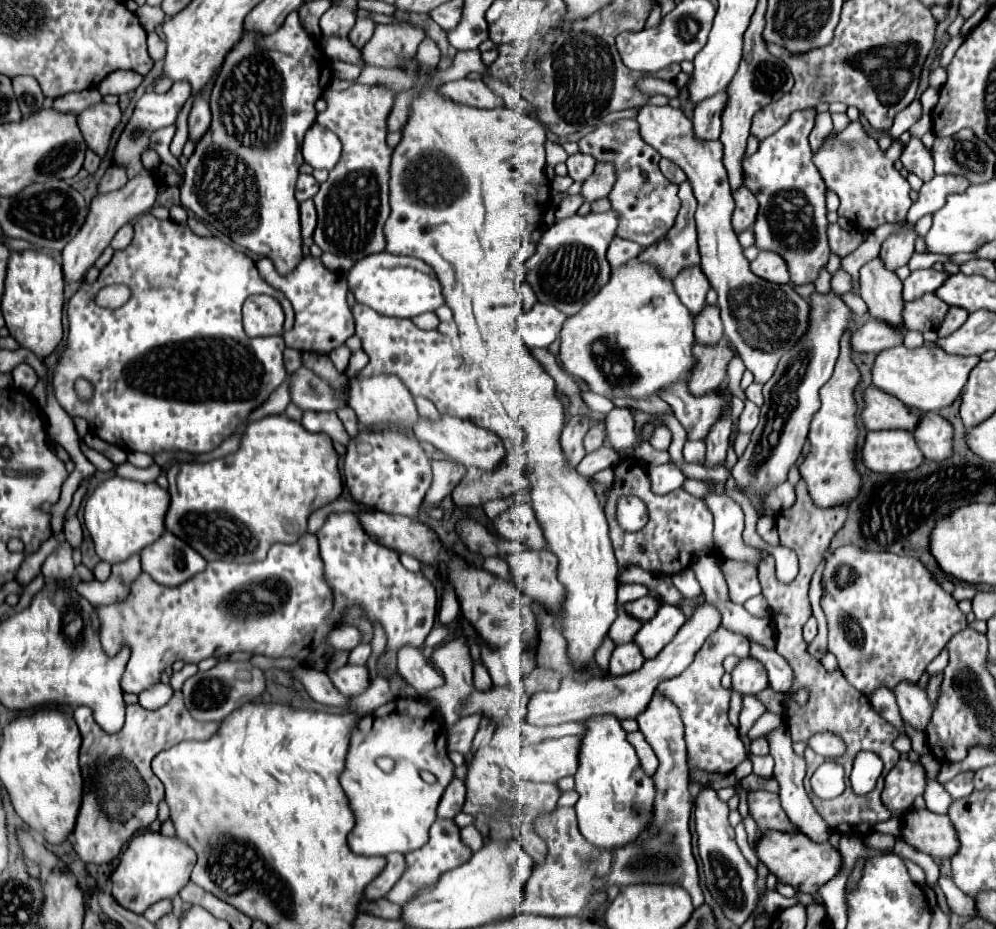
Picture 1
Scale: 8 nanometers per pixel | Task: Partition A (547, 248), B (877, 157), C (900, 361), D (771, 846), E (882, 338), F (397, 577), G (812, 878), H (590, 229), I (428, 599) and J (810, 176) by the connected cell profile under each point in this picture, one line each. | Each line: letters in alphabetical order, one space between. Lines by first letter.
A H
B
C
D G
E
F I
J

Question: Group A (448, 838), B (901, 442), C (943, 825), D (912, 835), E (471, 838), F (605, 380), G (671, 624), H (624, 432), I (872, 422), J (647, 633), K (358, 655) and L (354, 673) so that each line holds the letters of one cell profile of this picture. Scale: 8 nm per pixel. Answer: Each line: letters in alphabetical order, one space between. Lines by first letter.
A
B
C D
E
F
G J
H
I
K
L

